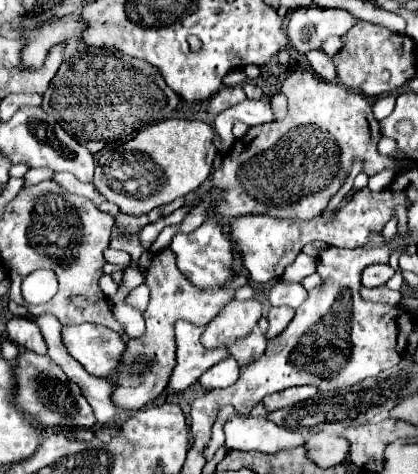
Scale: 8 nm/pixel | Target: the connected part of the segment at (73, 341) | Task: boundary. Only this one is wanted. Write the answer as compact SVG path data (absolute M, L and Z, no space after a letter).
M95 324L63 326L63 344L67 352L93 376L107 378L119 364L125 342L113 330Z

